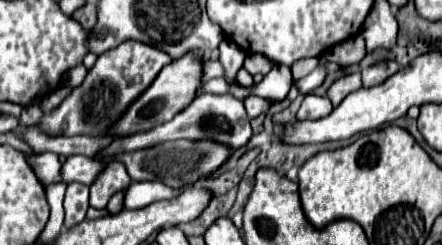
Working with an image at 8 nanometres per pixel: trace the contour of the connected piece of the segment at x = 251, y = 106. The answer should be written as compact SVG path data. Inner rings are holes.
M247 96L247 98L243 100L243 104L245 104L245 110L247 110L249 118L255 118L255 116L259 116L259 114L263 112L265 100L261 100L261 98L253 98L253 96Z

